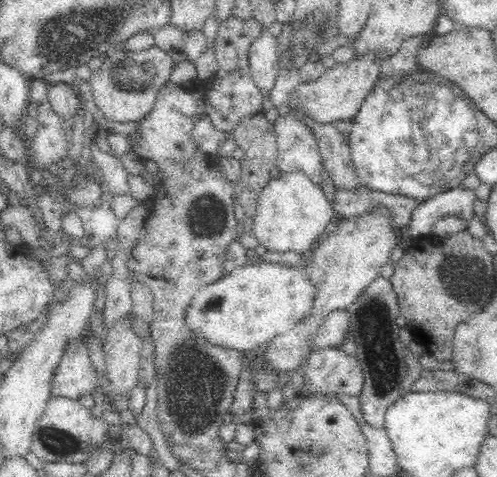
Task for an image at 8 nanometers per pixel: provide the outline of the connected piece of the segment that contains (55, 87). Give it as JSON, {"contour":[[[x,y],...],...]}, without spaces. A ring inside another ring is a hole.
{"contour":[[[68,82],[48,84],[47,97],[56,115],[64,122],[70,123],[76,116],[89,116],[82,104],[82,92],[78,86]]]}

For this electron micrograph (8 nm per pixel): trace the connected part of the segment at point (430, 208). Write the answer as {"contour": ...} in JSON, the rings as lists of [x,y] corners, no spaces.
{"contour":[[[462,184],[425,198],[412,212],[408,233],[416,240],[422,235],[431,234],[433,225],[447,216],[466,220],[474,217],[474,202],[477,198],[476,189],[465,188]]]}

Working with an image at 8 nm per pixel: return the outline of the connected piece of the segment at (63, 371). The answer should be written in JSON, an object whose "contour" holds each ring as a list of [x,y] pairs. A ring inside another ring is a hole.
{"contour":[[[82,340],[72,341],[54,374],[52,396],[79,399],[98,390],[98,370]]]}

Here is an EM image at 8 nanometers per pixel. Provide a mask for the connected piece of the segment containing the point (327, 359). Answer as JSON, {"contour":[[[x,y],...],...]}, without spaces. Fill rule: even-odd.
{"contour":[[[337,348],[322,349],[314,352],[314,354],[308,358],[306,366],[301,370],[302,373],[305,374],[306,379],[306,385],[303,389],[305,394],[334,394],[340,392],[359,397],[362,394],[365,374],[362,372],[359,360],[357,357],[346,356]]]}

